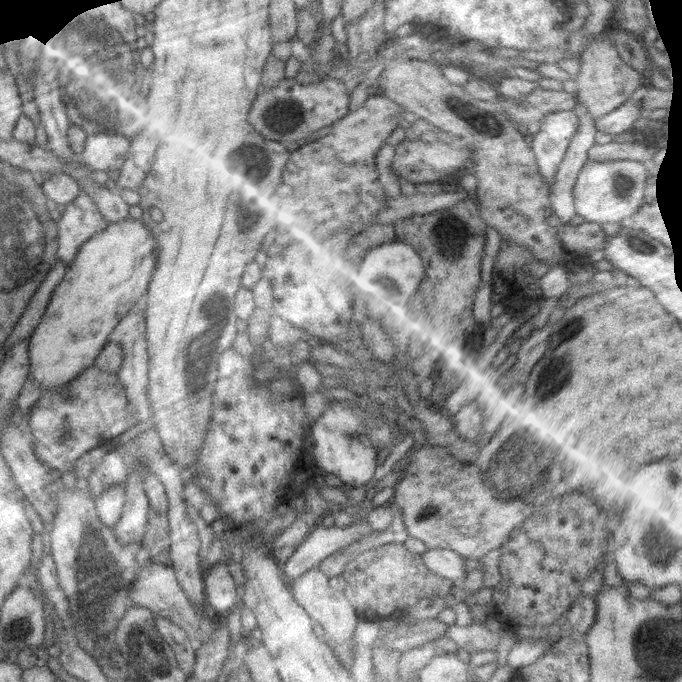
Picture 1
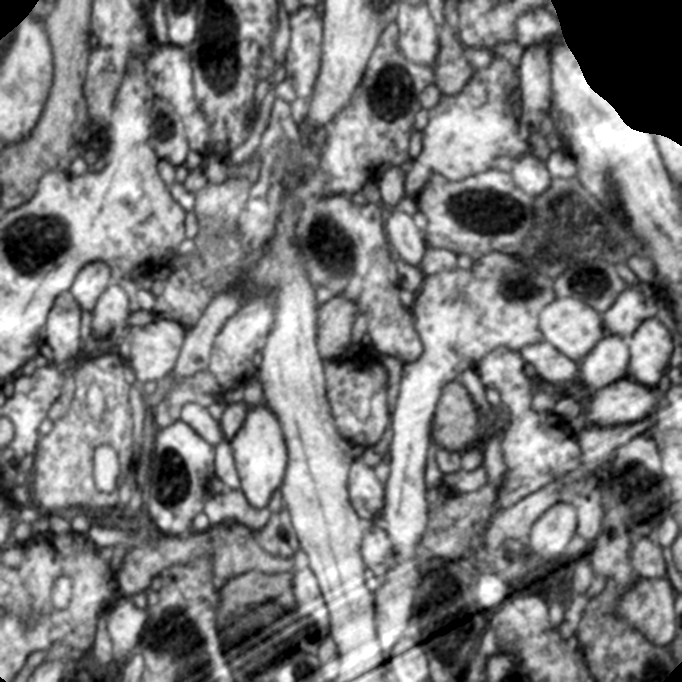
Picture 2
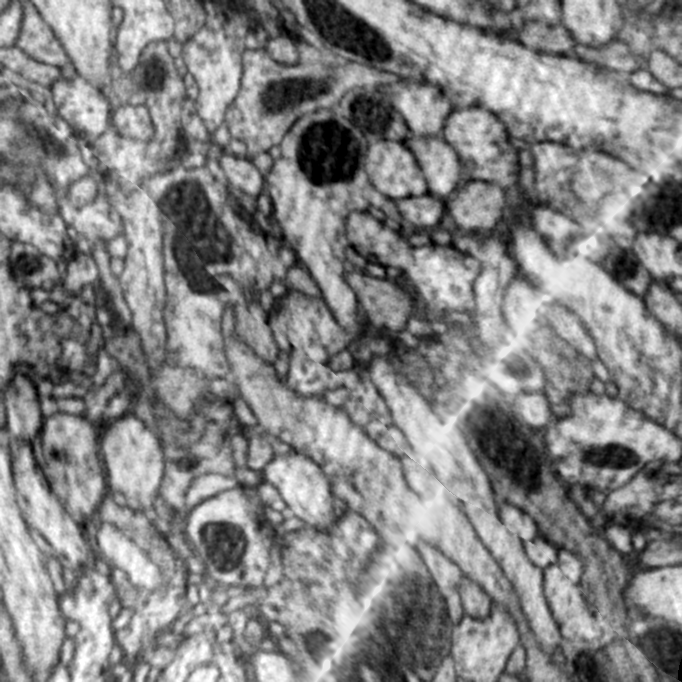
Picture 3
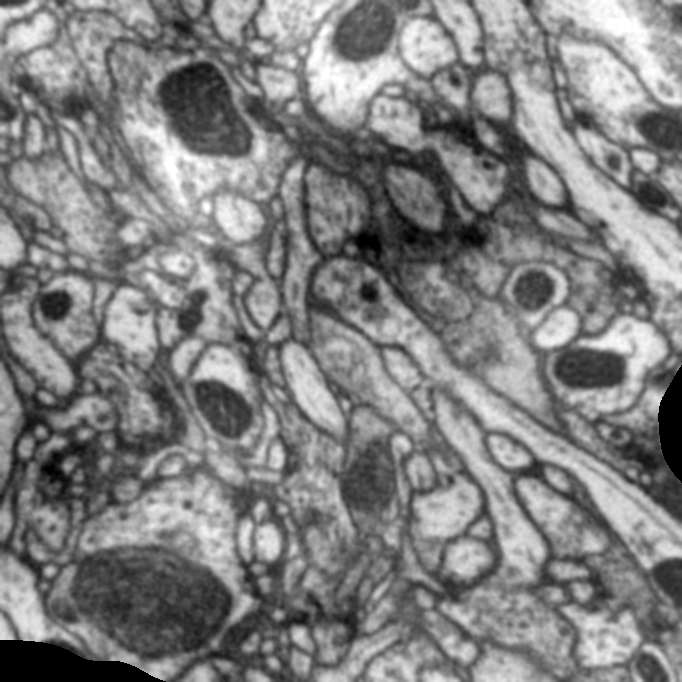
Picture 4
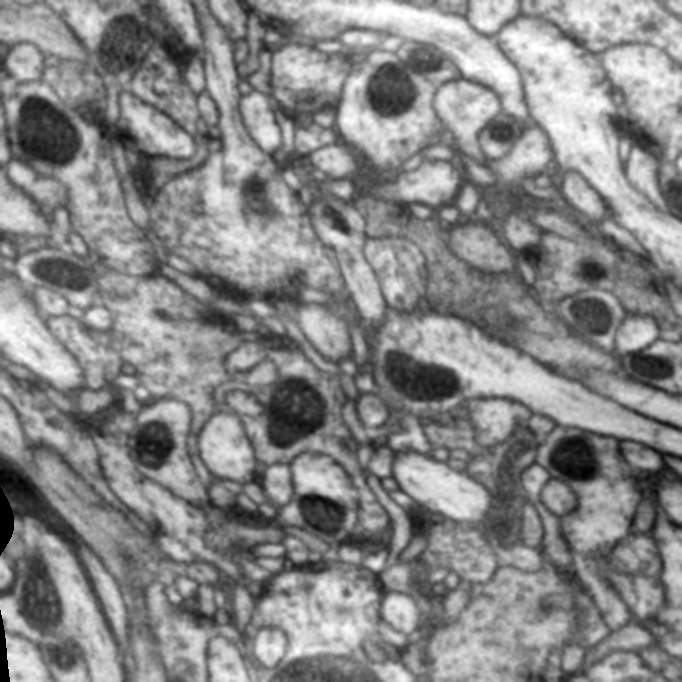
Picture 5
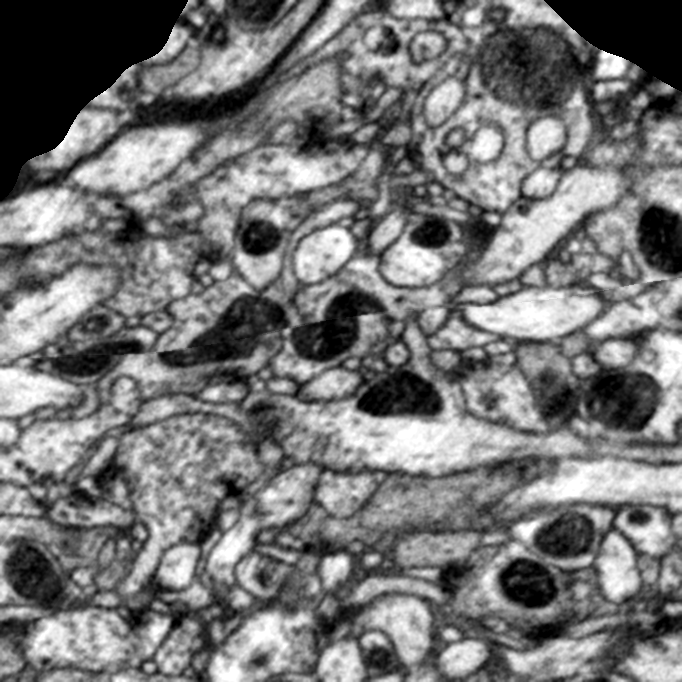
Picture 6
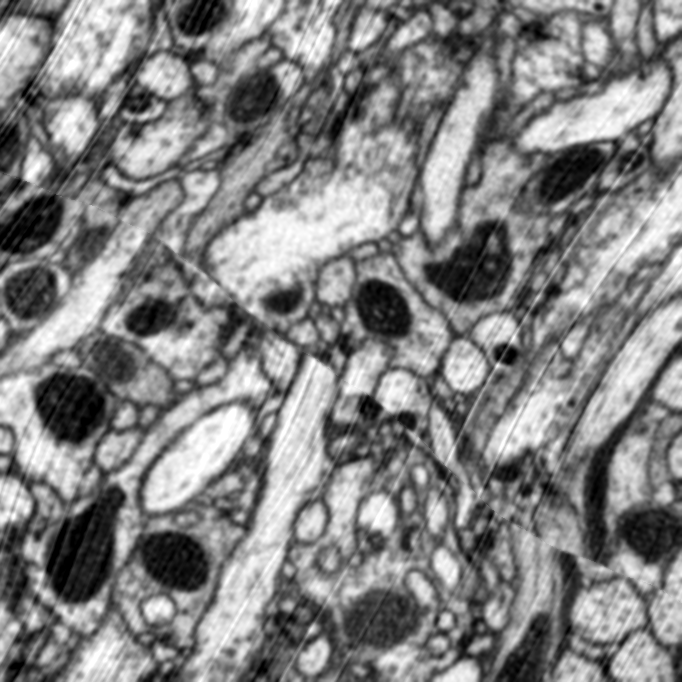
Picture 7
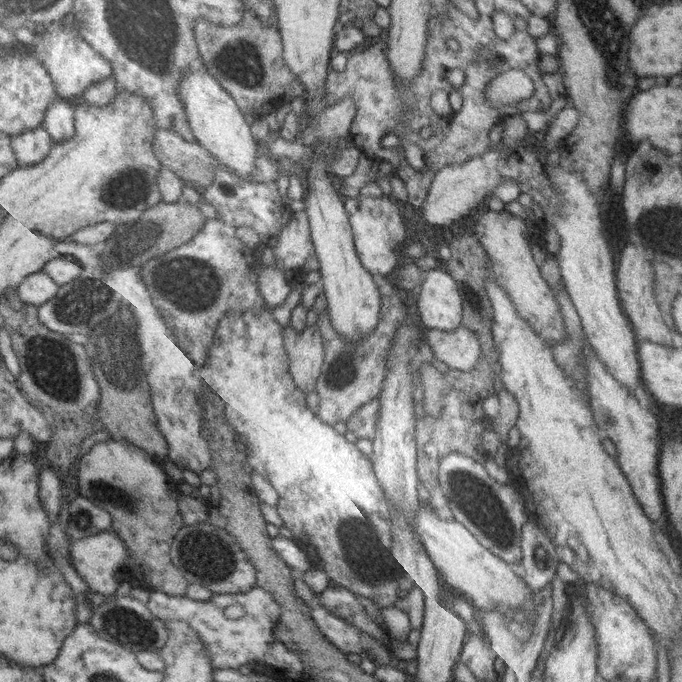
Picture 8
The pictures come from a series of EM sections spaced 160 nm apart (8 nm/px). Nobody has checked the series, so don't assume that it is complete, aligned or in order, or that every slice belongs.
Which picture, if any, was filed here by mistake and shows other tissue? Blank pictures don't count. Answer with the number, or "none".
1

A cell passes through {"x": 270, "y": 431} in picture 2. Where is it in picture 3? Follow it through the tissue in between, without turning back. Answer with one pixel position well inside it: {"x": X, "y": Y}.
{"x": 303, "y": 484}

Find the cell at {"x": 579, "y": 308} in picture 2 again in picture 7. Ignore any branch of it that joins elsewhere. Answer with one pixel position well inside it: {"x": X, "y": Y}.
{"x": 167, "y": 76}

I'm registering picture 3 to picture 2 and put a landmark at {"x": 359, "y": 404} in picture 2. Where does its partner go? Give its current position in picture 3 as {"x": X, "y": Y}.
{"x": 301, "y": 340}

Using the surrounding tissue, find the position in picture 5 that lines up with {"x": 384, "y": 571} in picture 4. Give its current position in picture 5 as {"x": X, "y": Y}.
{"x": 551, "y": 606}

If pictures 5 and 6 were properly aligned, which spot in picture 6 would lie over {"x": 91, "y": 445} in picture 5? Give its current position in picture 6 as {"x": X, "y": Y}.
{"x": 201, "y": 195}

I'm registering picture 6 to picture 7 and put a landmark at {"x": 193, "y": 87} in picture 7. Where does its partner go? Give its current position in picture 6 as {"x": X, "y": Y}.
{"x": 329, "y": 640}

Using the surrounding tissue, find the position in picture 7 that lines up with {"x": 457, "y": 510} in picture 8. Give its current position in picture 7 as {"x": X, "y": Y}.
{"x": 513, "y": 177}

